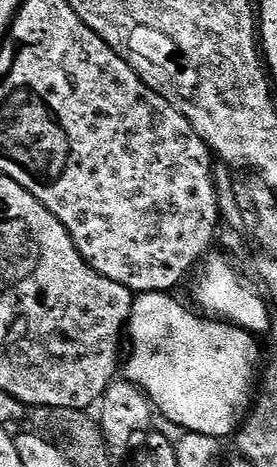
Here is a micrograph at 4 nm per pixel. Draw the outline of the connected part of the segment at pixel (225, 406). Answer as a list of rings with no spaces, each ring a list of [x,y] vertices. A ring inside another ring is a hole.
[[[145,291],[136,296],[135,303],[131,307],[131,317],[127,330],[128,340],[131,339],[131,353],[128,361],[127,358],[125,361],[125,371],[127,367],[127,375],[125,375],[126,380],[134,383],[136,387],[143,391],[158,412],[165,414],[165,416],[175,421],[175,423],[179,423],[179,425],[186,429],[186,432],[197,432],[201,433],[203,436],[225,439],[225,436],[229,434],[232,436],[234,434],[234,431],[238,428],[240,422],[246,418],[252,406],[260,370],[261,351],[258,345],[260,342],[251,332],[247,332],[241,327],[235,327],[230,323],[224,323],[220,320],[214,320],[210,317],[203,316],[195,312],[192,308],[189,308],[190,310],[187,309],[181,302],[177,301],[175,297],[176,296],[172,294],[162,291]]]

